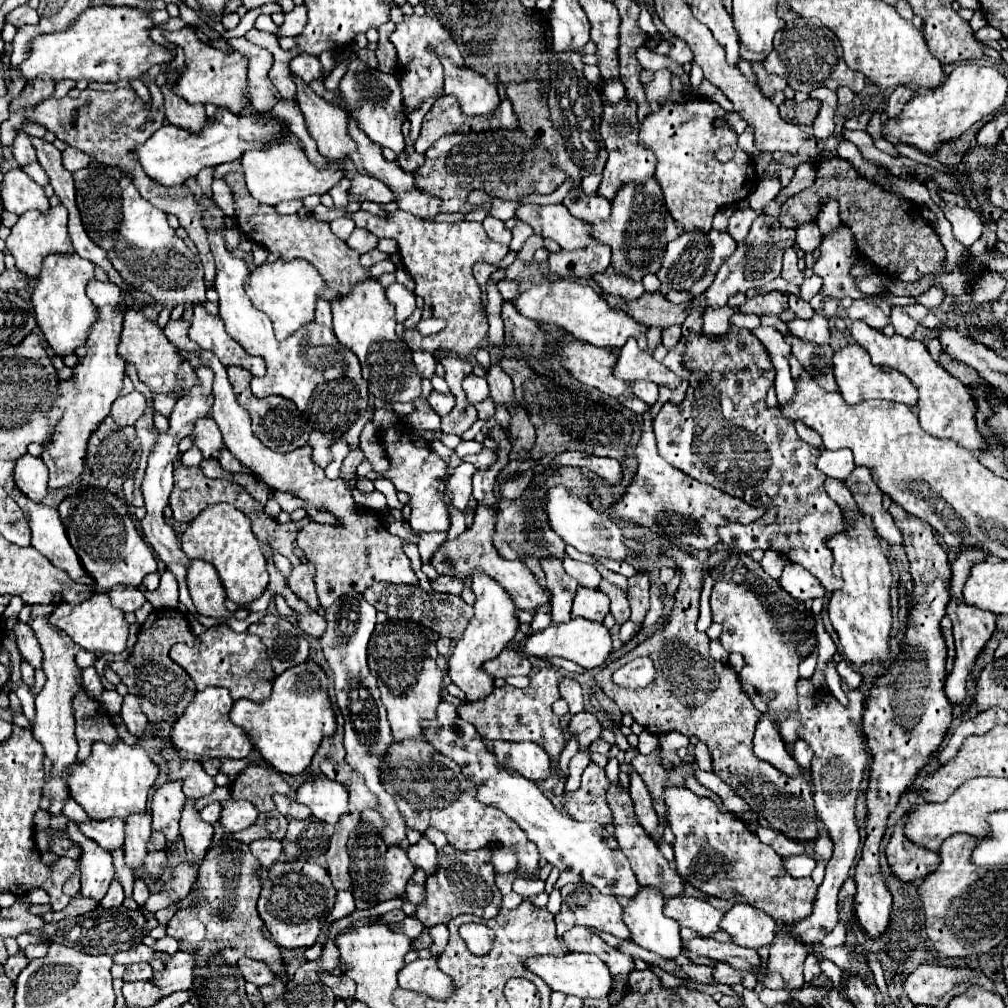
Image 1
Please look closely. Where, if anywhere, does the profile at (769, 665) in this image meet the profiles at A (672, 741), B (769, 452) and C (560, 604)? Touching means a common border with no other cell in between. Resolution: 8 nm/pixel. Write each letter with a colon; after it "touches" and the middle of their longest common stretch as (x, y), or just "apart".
A: apart
B: touches (738, 550)
C: apart

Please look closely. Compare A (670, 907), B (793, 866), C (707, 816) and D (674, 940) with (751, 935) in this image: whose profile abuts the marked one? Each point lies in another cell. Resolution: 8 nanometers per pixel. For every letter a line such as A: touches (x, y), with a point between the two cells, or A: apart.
A: touches (720, 921)
B: apart
C: touches (763, 910)
D: apart

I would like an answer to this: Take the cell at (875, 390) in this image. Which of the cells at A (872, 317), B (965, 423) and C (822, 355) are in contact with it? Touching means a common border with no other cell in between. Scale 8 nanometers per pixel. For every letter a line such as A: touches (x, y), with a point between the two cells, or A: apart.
A: apart
B: touches (890, 368)
C: touches (833, 371)

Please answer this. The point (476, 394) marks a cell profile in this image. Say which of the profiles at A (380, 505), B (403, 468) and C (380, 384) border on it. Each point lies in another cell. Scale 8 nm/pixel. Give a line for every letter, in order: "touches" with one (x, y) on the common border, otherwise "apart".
A: apart
B: apart
C: apart

